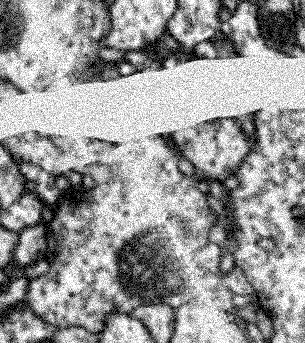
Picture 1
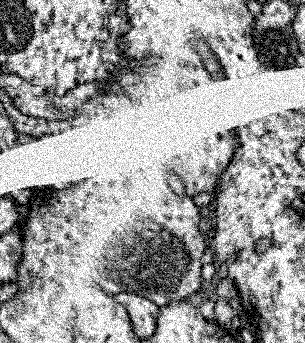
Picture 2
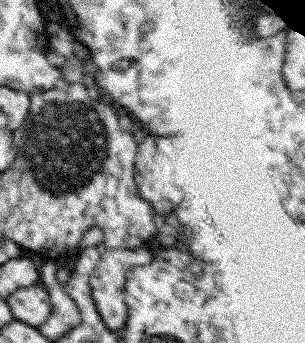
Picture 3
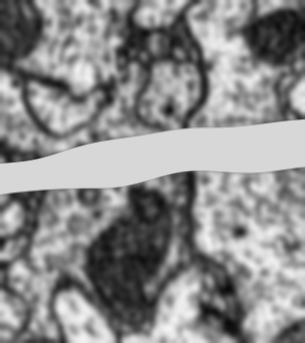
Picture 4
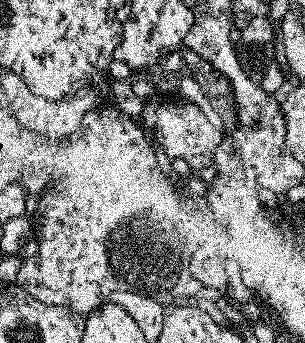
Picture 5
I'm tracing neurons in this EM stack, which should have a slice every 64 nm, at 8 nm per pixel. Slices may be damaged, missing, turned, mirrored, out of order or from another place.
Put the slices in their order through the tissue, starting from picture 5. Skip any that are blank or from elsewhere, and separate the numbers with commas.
5, 1, 2, 3, 4

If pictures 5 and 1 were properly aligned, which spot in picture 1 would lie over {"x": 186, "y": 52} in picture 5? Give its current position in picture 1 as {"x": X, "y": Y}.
{"x": 171, "y": 35}

